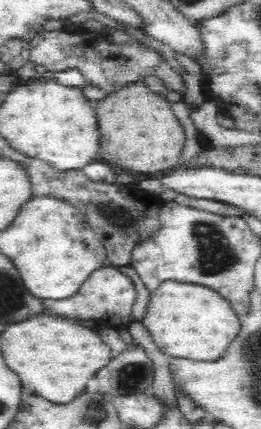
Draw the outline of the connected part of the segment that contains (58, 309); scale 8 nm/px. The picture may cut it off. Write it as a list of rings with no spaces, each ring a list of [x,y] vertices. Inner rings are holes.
[[[103,265],[87,276],[75,295],[65,299],[47,299],[43,305],[53,315],[65,315],[67,319],[75,317],[77,320],[105,319],[105,323],[122,328],[131,321],[131,308],[135,303],[135,296],[135,286],[131,278],[113,265]]]

